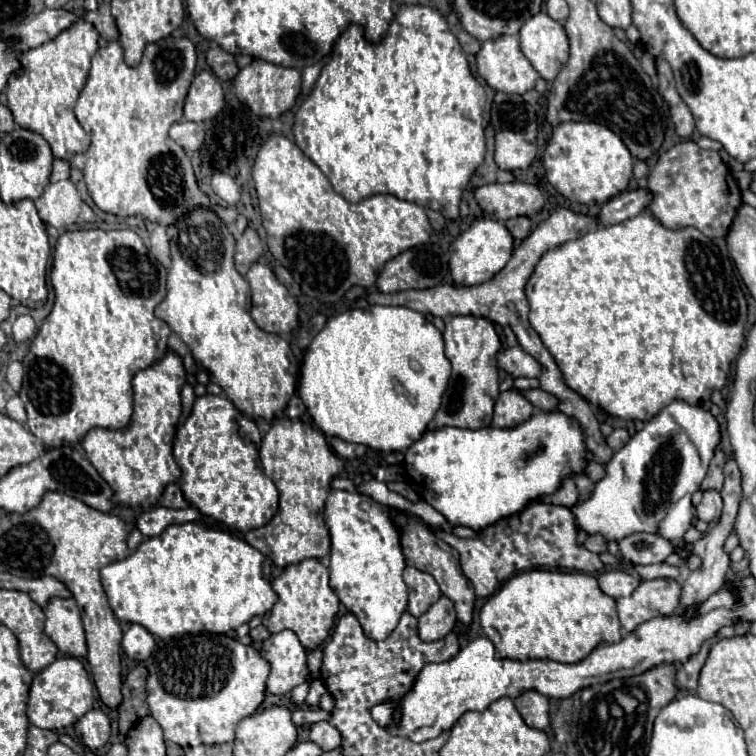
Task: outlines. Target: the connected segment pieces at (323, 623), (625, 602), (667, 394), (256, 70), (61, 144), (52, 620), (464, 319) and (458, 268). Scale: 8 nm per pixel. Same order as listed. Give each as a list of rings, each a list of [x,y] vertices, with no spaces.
[[[303,560],[299,564],[287,566],[281,576],[273,580],[273,590],[279,600],[275,606],[263,616],[263,626],[275,634],[281,630],[291,630],[297,634],[299,642],[305,650],[315,650],[329,636],[329,630],[335,622],[335,614],[339,610],[339,598],[329,586],[329,570],[319,560]]]
[[[643,580],[631,596],[617,598],[621,628],[633,632],[651,618],[675,614],[679,610],[679,594],[681,584],[675,580]]]
[[[647,210],[621,224],[613,224],[609,228],[597,228],[595,232],[589,232],[583,238],[565,242],[563,246],[545,252],[525,286],[525,296],[531,308],[529,322],[533,330],[541,336],[547,350],[553,354],[559,370],[563,372],[565,384],[577,394],[581,394],[595,408],[601,408],[607,414],[617,416],[621,420],[647,422],[659,412],[659,408],[671,404],[673,400],[685,400],[693,406],[707,404],[713,390],[721,390],[725,386],[731,362],[733,358],[739,356],[743,340],[745,340],[743,326],[747,324],[747,302],[745,302],[741,284],[735,276],[731,260],[725,258],[721,250],[711,242],[711,238],[701,234],[697,228],[667,230]]]
[[[253,60],[249,66],[241,68],[239,74],[233,80],[237,98],[249,106],[249,110],[257,116],[267,118],[279,118],[283,112],[287,112],[301,90],[301,72],[295,68],[283,68],[265,60]]]
[[[79,20],[71,28],[63,30],[57,38],[45,42],[39,48],[23,52],[23,70],[9,78],[7,106],[13,112],[15,124],[41,134],[49,142],[53,156],[59,160],[71,160],[75,154],[85,154],[89,148],[89,136],[77,122],[73,108],[87,82],[91,58],[97,48],[99,32],[91,22]]]
[[[53,596],[47,606],[43,608],[45,620],[45,634],[57,644],[63,654],[69,656],[85,656],[85,634],[81,624],[81,614],[73,598],[59,598]]]
[[[453,316],[445,324],[443,332],[445,340],[445,356],[451,362],[451,378],[449,386],[443,394],[443,404],[427,430],[439,430],[445,426],[479,430],[491,424],[495,396],[499,396],[499,372],[495,362],[495,352],[501,348],[499,336],[493,324],[485,318],[473,316]]]
[[[481,218],[477,222],[471,224],[469,230],[465,230],[451,246],[449,246],[449,270],[451,270],[451,278],[455,284],[463,284],[463,286],[473,286],[473,284],[483,284],[487,280],[491,280],[511,258],[513,252],[513,238],[509,234],[509,230],[505,228],[505,224],[501,224],[499,220],[491,220],[491,218]]]

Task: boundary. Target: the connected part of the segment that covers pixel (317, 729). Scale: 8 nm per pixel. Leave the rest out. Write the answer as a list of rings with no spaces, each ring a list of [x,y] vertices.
[[[315,722],[309,730],[309,740],[313,740],[321,750],[335,750],[341,744],[341,734],[329,722]]]

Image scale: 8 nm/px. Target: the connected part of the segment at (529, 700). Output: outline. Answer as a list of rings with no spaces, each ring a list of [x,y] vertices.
[[[525,690],[515,700],[515,708],[523,716],[525,724],[537,730],[545,730],[549,724],[549,702],[547,696],[539,694],[537,690]]]

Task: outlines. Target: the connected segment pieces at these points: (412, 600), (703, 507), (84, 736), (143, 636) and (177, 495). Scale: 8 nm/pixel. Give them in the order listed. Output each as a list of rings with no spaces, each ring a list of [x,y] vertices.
[[[407,566],[403,572],[403,578],[405,578],[405,584],[409,588],[407,612],[413,614],[415,618],[421,616],[433,602],[437,602],[441,598],[439,586],[431,574],[421,572],[413,566]]]
[[[705,490],[703,500],[695,506],[697,518],[705,522],[717,522],[721,518],[721,508],[723,508],[723,500],[717,490]]]
[[[89,710],[83,718],[77,720],[75,732],[81,738],[85,748],[99,750],[109,740],[111,724],[109,724],[109,718],[101,710]]]
[[[131,624],[131,628],[125,632],[121,642],[125,654],[133,660],[147,660],[155,648],[153,634],[143,628],[141,624]]]
[[[169,484],[159,500],[161,506],[167,506],[167,508],[187,508],[187,500],[179,488],[179,484]]]

